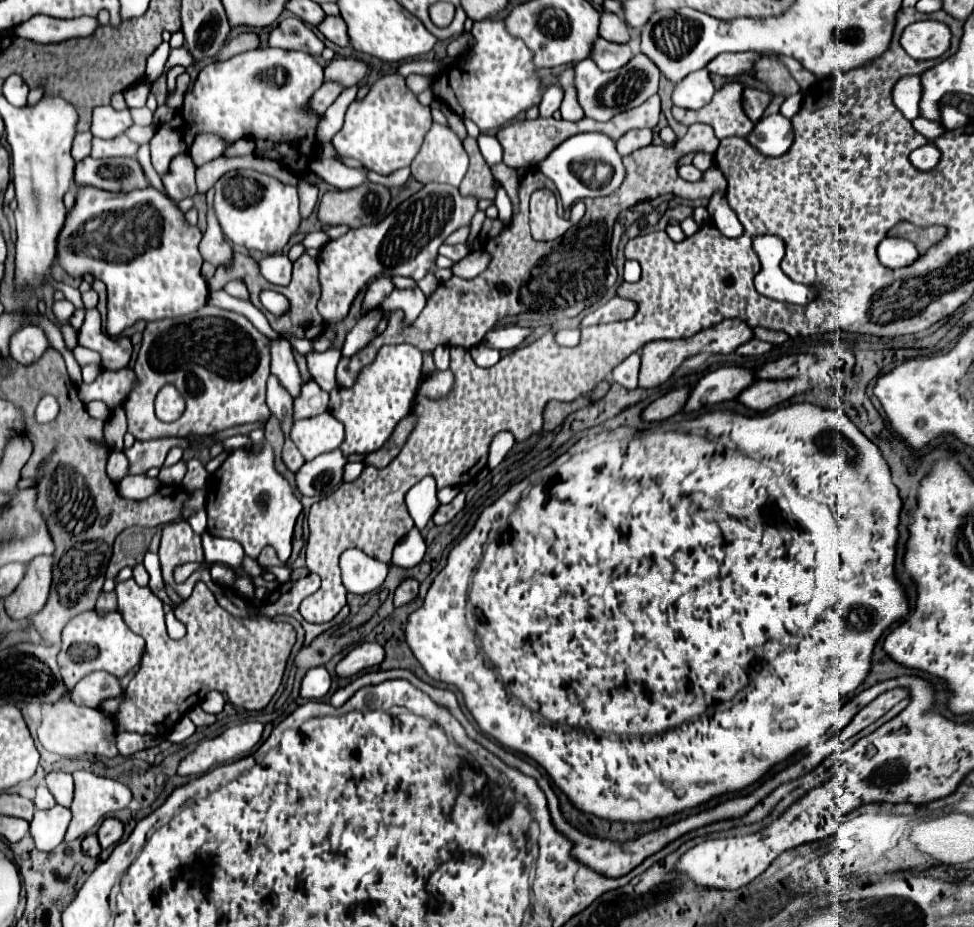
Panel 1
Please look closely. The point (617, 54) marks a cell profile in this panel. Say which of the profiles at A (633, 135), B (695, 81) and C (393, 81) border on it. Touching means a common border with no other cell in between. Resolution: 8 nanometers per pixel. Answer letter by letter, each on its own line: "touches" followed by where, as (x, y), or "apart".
A: apart
B: apart
C: apart

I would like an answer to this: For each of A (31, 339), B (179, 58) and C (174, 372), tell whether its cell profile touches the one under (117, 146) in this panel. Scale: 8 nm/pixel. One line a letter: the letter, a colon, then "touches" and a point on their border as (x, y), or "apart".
A: apart
B: apart
C: apart

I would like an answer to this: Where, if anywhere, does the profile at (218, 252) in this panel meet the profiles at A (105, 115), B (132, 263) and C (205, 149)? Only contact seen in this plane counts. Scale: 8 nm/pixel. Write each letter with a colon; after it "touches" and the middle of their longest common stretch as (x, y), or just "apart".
A: apart
B: touches (199, 249)
C: apart

